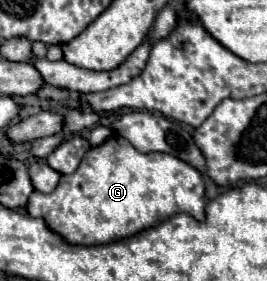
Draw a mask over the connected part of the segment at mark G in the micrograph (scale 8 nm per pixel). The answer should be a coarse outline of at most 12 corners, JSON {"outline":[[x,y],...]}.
{"outline":[[110,136],[28,214],[70,244],[202,222],[204,176]]}

